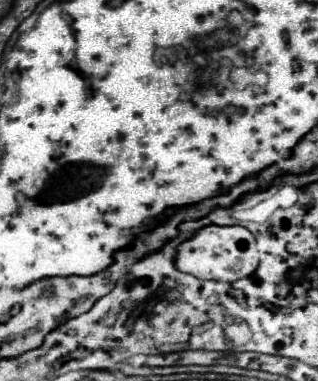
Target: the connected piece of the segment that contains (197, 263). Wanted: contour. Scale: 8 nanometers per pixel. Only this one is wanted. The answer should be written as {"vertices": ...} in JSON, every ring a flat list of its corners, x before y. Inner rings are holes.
{"vertices":[[186,221,179,225,179,234,176,238,170,241,183,241,189,240,194,236,196,231,196,237,182,243,178,247,178,259,176,259,176,267,184,273,192,273,194,277,198,279,210,279,210,281,228,281,217,282,218,286,221,285,221,295,224,291,224,285,230,285,232,281,236,279,242,279,242,277,248,277,256,271,258,267,258,251,256,251,256,241,254,241,254,235,246,229,246,227,240,227,240,225,232,225,232,227,216,227,216,225,210,225,210,227,204,227,200,223,192,223,192,221]]}

